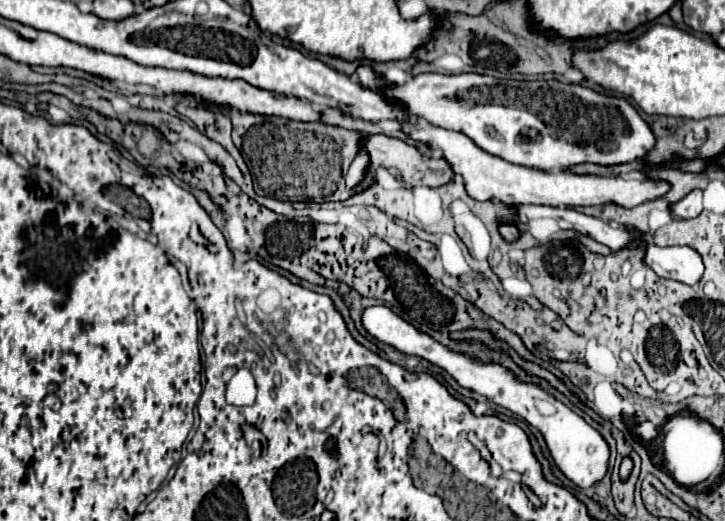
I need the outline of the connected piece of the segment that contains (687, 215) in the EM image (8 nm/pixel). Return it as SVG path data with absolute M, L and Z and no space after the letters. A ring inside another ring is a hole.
M695 189L695 191L691 191L685 199L681 199L679 203L675 203L675 205L671 207L671 211L673 211L675 217L679 217L679 219L695 219L695 217L701 215L701 211L703 211L701 197L703 197L703 191L701 191L701 189Z

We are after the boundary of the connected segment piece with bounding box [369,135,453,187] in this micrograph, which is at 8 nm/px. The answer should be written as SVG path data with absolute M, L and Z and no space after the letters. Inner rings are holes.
M373 135L369 141L371 151L385 151L385 165L393 167L411 187L445 185L451 181L451 169L443 159L423 159L421 153L401 139Z

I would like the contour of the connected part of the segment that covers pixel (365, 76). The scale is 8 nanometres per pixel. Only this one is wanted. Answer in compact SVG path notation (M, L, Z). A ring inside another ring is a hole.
M359 67L357 73L359 73L359 77L361 77L361 85L363 85L363 87L379 87L379 85L385 83L385 79L377 79L375 73L373 73L369 67Z

